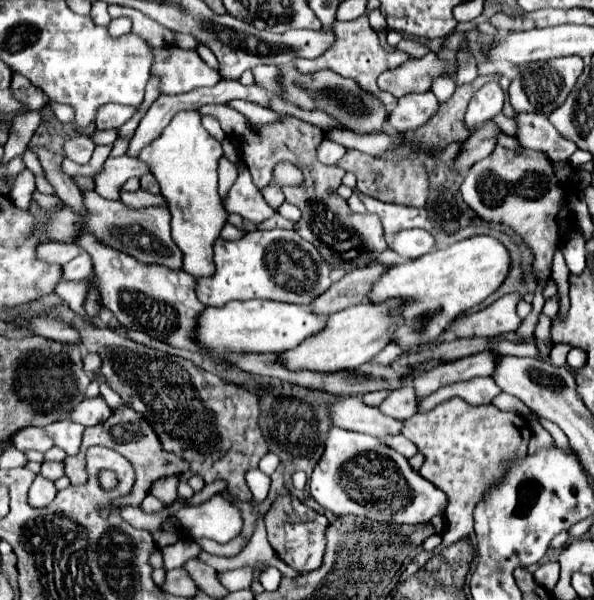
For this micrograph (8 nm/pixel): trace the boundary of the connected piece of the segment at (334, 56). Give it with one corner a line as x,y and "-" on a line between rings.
361,16
357,20
351,20
351,22
335,22
333,24
333,32
337,34
335,46
331,46
331,50
327,50
325,54
321,54
315,60
301,60
301,58
297,58
295,60
297,70
301,70
301,72
317,72
317,70
329,68
329,70
333,70
333,72
337,72
337,74
341,74
345,78
353,78
363,90
367,90
371,94
377,94
387,108
395,106
397,98
391,96
391,94
385,94
385,92
381,92
377,88
377,76
381,72
385,72
385,70
393,70
393,68
401,66
403,62
409,60
409,56
403,54
403,52
385,52
381,48
381,44
379,44
379,38
377,38
375,30
369,26
367,16

